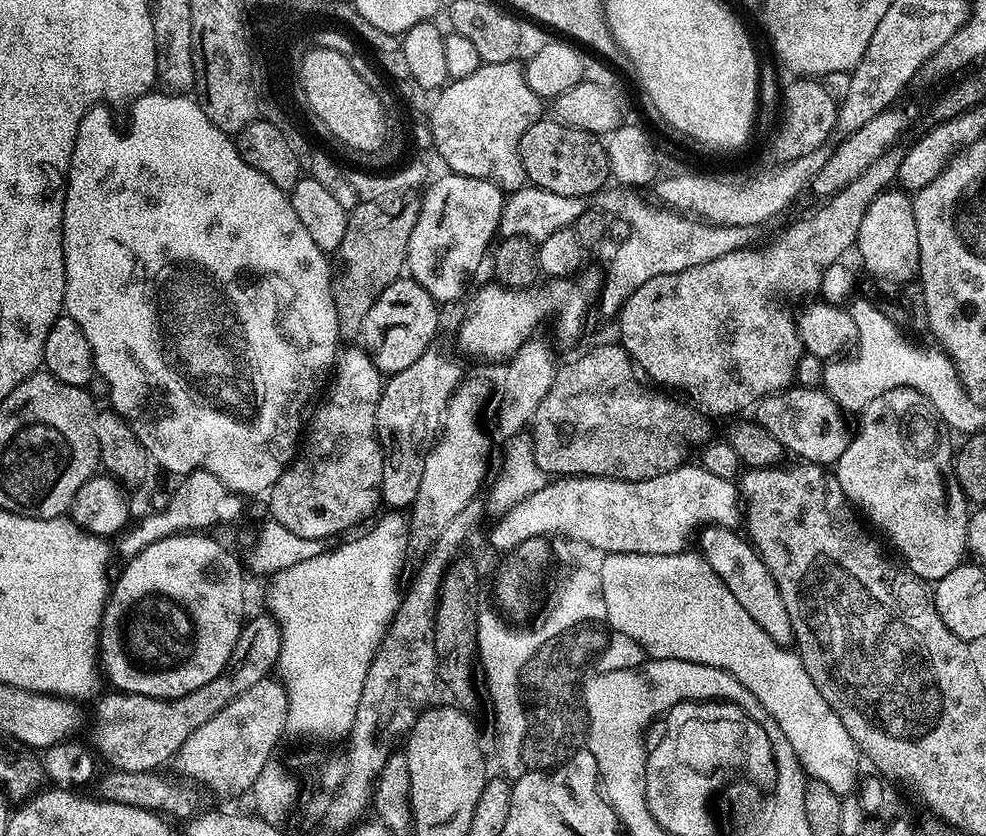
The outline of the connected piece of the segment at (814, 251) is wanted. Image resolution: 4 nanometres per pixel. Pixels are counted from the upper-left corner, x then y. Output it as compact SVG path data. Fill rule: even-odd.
M899 151L885 152L854 182L850 182L850 186L827 197L821 203L824 205L813 216L794 221L764 253L758 252L753 246L745 246L730 254L722 254L722 258L714 258L714 262L690 266L690 270L682 270L679 274L662 274L638 286L638 290L630 294L618 313L618 340L628 351L629 360L643 375L645 372L653 380L653 385L661 384L664 387L661 389L677 388L678 391L685 392L689 396L687 399L709 417L732 418L737 414L747 413L744 411L748 407L749 411L762 397L784 391L793 383L802 347L796 320L784 316L782 309L768 303L779 292L815 293L819 289L827 267L839 261L842 252L855 245L862 218L866 218L870 202L874 202L874 198L878 198L878 194L891 185L888 184L891 180L893 183L897 179L900 157Z

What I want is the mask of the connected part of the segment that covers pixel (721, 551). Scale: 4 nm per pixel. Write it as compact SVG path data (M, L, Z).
M710 524L701 527L698 532L700 536L699 555L704 557L704 561L726 582L726 590L738 598L738 603L742 605L742 610L774 638L774 642L788 646L793 643L794 637L790 626L790 614L786 610L786 602L782 602L782 590L778 590L778 582L774 582L774 574L766 570L766 562L757 554L756 549L743 535L740 536L731 527L722 524Z

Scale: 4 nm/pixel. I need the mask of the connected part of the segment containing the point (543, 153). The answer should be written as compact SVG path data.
M551 118L536 120L530 126L530 130L526 130L526 134L522 134L520 157L527 183L534 188L550 190L550 194L591 198L604 183L609 183L610 180L608 152L604 149L603 143L593 133L571 128Z

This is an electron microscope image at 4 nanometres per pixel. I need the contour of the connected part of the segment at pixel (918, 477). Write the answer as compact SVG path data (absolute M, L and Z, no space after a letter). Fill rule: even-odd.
M913 388L886 390L870 398L870 402L860 409L858 419L860 421L854 424L854 435L849 439L846 450L842 450L842 458L838 458L834 465L838 486L842 486L849 504L872 519L873 529L881 528L892 539L893 546L904 555L903 563L909 572L925 582L946 578L950 570L965 563L968 552L966 526L970 511L970 501L956 480L954 444L952 446L948 437L948 425L936 413L932 403Z

